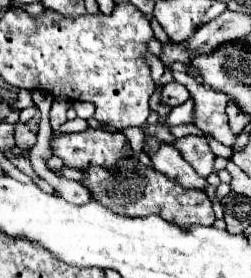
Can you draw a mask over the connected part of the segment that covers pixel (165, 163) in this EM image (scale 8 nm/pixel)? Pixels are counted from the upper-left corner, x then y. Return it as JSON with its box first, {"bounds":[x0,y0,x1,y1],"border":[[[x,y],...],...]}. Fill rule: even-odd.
{"bounds":[148,145,208,189],"border":[[[162,145],[162,149],[154,149],[154,153],[148,153],[148,157],[156,171],[172,177],[180,185],[190,189],[206,189],[208,181],[194,173],[194,169],[182,159],[174,145]]]}

